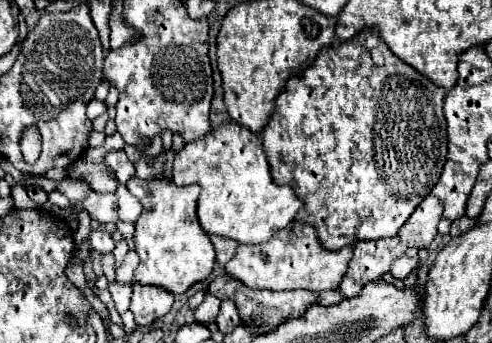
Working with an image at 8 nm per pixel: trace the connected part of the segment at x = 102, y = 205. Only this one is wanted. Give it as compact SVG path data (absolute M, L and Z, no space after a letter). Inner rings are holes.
M92 192L89 199L85 199L81 205L75 205L75 209L87 209L91 218L99 224L115 223L119 220L117 213L117 197L115 193Z

